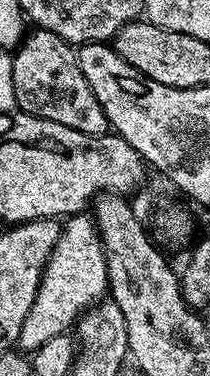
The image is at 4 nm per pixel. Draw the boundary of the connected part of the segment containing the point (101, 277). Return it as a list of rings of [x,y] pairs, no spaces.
[[[79,212],[67,217],[65,222],[58,235],[58,243],[42,271],[32,308],[20,328],[17,345],[23,346],[21,349],[26,352],[38,350],[40,344],[52,340],[52,336],[67,333],[78,322],[84,308],[97,303],[102,298],[101,294],[108,290],[106,253],[102,250],[102,239],[93,217],[89,213]]]

